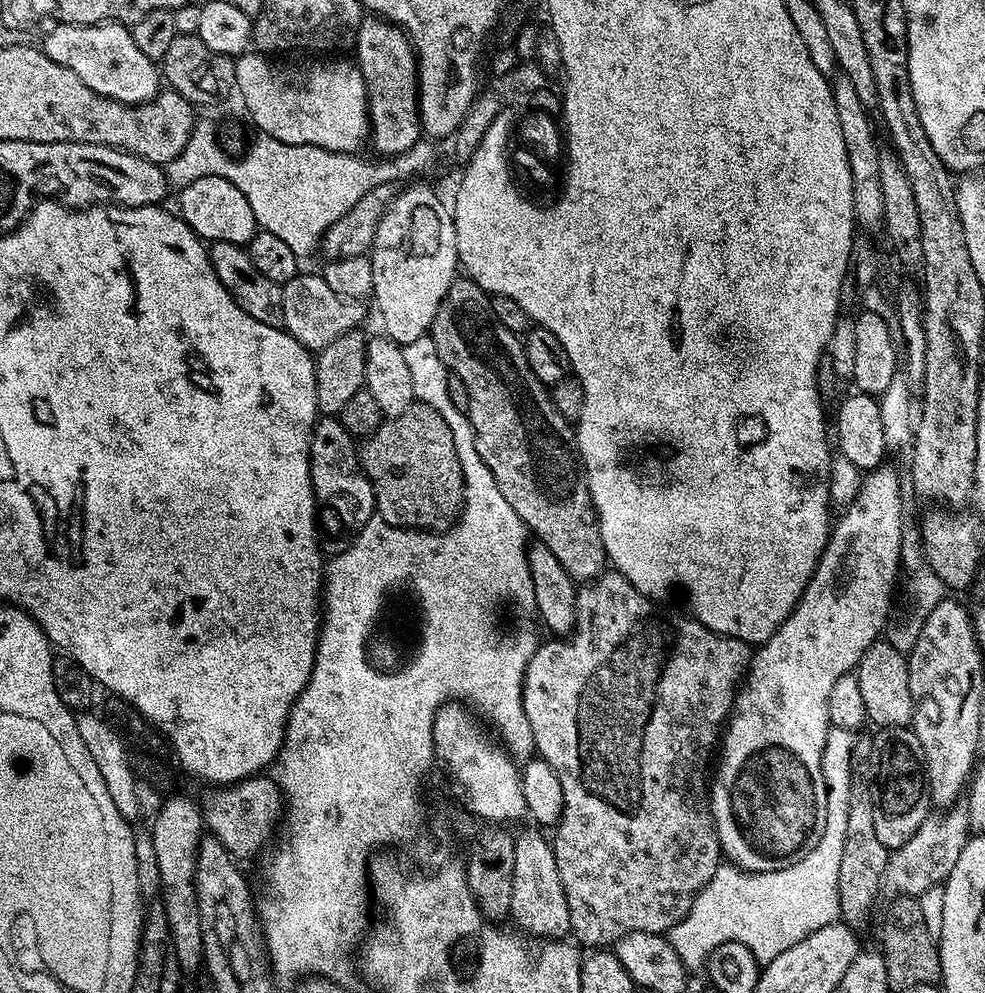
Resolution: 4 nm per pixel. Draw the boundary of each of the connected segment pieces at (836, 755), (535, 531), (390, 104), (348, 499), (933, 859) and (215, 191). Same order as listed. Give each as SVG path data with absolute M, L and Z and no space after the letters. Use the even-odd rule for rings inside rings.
M829 727L826 744L820 758L821 772L826 787L826 822L822 838L798 862L773 872L745 872L731 862L721 863L716 876L699 892L690 906L690 910L666 934L670 946L678 954L678 958L688 970L703 969L708 955L722 942L742 942L749 948L754 958L767 962L778 958L782 950L790 950L794 942L802 942L814 930L822 930L822 926L830 926L840 920L840 899L838 898L838 865L842 863L842 845L845 841L846 818L850 810L850 794L852 793L852 742L854 736L849 729Z
M457 278L450 290L446 290L446 298L442 298L438 314L434 314L430 335L449 373L456 373L465 383L474 446L478 446L482 462L490 466L494 482L498 482L498 490L502 490L506 502L514 506L518 518L528 525L529 533L544 544L558 562L562 562L562 570L566 570L572 580L587 582L596 579L605 571L606 557L600 521L592 506L588 479L584 476L584 466L576 450L576 434L570 421L558 414L549 389L541 380L534 378L534 370L530 370L530 362L526 362L523 339L498 322L489 293L467 278Z
M371 14L365 15L356 35L354 62L360 67L364 85L368 91L368 123L370 125L370 144L377 148L381 157L397 156L414 142L422 138L420 127L420 86L418 83L418 57L412 42L398 24Z
M328 414L317 419L316 427L312 429L312 441L310 442L310 478L312 489L316 499L316 511L318 513L318 524L328 535L328 540L335 546L347 546L352 539L366 526L366 522L373 519L376 510L376 499L372 493L372 484L366 478L366 474L360 469L360 457L358 455L357 441L342 426L342 422L335 415Z
M953 806L930 814L922 826L918 826L914 838L910 838L906 846L898 846L889 851L883 887L887 891L889 888L892 894L919 897L930 888L943 885L950 870L954 870L954 862L958 862L958 854L962 846L966 846L969 835L968 814L963 807Z
M221 176L198 178L194 182L183 185L179 189L180 208L178 215L194 230L194 234L205 242L234 242L246 246L256 237L258 231L254 210L250 210L250 202L246 202L246 194Z

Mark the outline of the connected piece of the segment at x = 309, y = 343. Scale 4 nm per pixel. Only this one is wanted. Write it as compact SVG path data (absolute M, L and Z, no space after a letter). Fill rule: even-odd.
M298 274L290 282L283 284L282 318L283 329L294 337L302 346L310 350L319 350L330 346L334 338L347 332L355 332L364 320L365 305L359 300L347 300L326 286L323 275L304 276Z

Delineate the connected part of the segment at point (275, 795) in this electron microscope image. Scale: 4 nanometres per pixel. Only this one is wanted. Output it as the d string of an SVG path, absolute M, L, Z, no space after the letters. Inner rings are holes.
M257 774L238 784L229 784L219 790L212 790L202 800L202 820L214 835L224 844L226 850L237 861L243 862L256 856L264 848L264 843L272 836L275 824L282 820L286 805L275 779L268 774Z

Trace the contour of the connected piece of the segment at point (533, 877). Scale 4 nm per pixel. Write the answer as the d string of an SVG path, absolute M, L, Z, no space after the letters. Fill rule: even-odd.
M531 827L515 833L516 862L514 864L513 904L510 920L517 924L515 927L521 933L527 934L529 937L564 938L570 932L570 910L566 906L562 878L558 878L558 862L554 858L552 841L547 835L544 837L540 833L543 831L539 827Z

